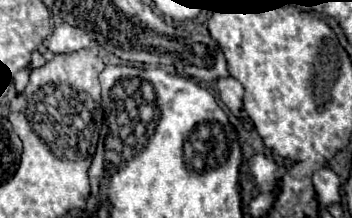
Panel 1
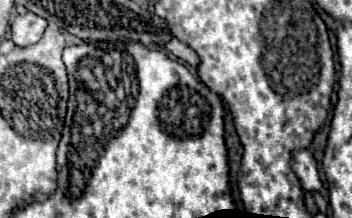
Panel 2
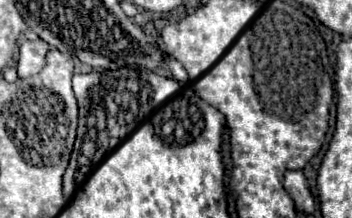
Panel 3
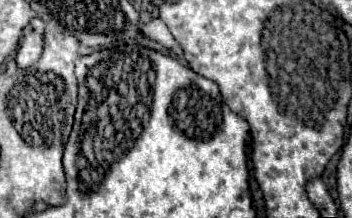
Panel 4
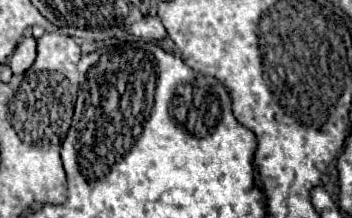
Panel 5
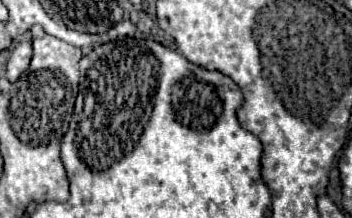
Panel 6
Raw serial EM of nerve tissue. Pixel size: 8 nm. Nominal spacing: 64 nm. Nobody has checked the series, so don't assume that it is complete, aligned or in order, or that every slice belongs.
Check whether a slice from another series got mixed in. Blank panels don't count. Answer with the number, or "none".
none

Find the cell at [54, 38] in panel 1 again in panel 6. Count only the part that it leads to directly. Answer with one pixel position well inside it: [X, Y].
[22, 58]

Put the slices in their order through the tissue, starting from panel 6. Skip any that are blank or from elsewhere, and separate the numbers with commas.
6, 5, 4, 3, 2, 1

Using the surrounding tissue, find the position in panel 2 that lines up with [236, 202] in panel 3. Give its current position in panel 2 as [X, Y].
[247, 189]

